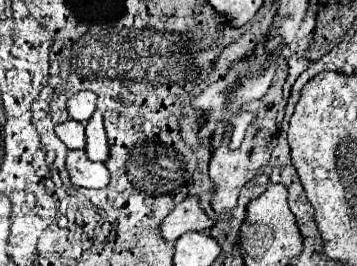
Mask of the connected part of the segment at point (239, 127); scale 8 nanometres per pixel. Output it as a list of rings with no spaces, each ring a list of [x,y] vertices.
[[[279,37],[267,41],[267,43],[265,43],[265,49],[267,49],[267,51],[261,51],[261,53],[259,53],[259,51],[253,51],[249,57],[241,59],[223,79],[211,83],[201,95],[197,95],[197,97],[193,99],[193,107],[201,109],[201,111],[205,113],[205,125],[203,125],[203,129],[199,131],[199,137],[211,137],[213,131],[215,131],[215,127],[217,127],[217,123],[221,123],[223,127],[227,127],[227,125],[231,123],[231,125],[233,125],[233,135],[231,135],[231,143],[229,143],[229,145],[231,145],[231,149],[237,149],[237,147],[241,145],[243,135],[245,135],[245,129],[247,129],[247,125],[251,123],[253,115],[251,115],[251,113],[239,113],[239,107],[241,107],[243,103],[251,101],[251,99],[263,97],[263,95],[267,93],[267,89],[269,89],[269,85],[271,85],[271,81],[273,81],[275,65],[271,65],[271,67],[267,69],[267,73],[261,75],[261,77],[257,75],[257,69],[259,69],[259,65],[263,63],[263,59],[267,57],[267,53],[273,51],[279,43],[281,43]]]

